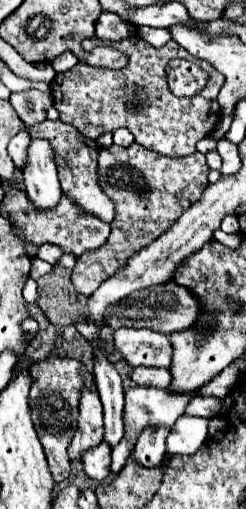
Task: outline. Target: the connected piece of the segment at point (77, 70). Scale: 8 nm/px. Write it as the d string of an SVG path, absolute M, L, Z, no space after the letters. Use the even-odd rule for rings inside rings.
M132 34L120 42L103 42L96 36L82 42L82 48L86 50L100 45L120 48L122 52L126 52L130 58L128 66L124 70L106 70L76 64L74 68L58 74L50 84L50 90L54 96L54 106L60 112L60 120L74 124L74 128L88 138L98 138L100 134L112 132L116 128L128 128L140 146L150 148L158 154L170 158L194 154L196 142L208 136L220 120L220 106L216 96L224 84L224 76L210 62L188 54L174 40L166 42L160 48L148 44L138 34ZM177 57L200 64L210 74L206 88L190 100L176 98L166 84L164 68L170 58Z

